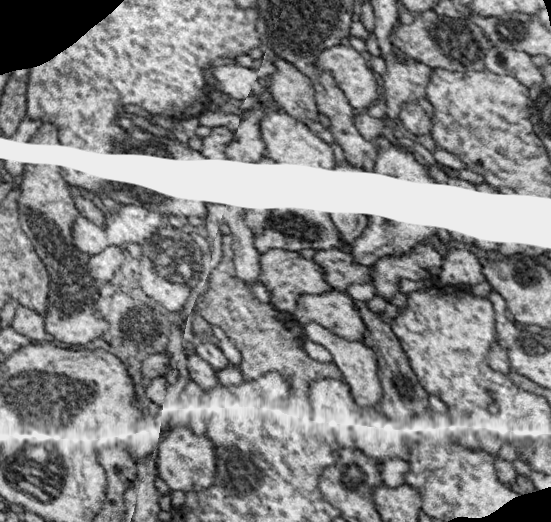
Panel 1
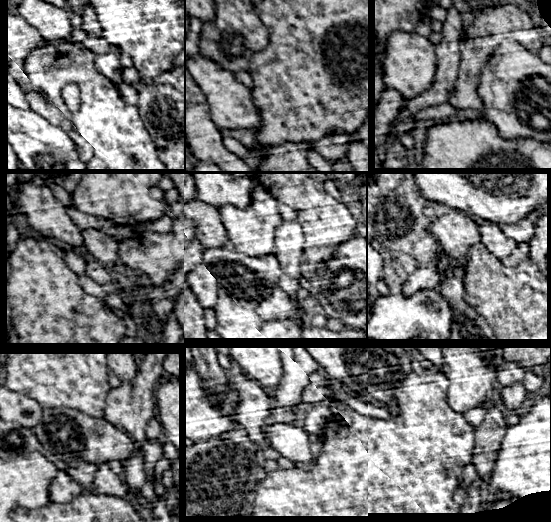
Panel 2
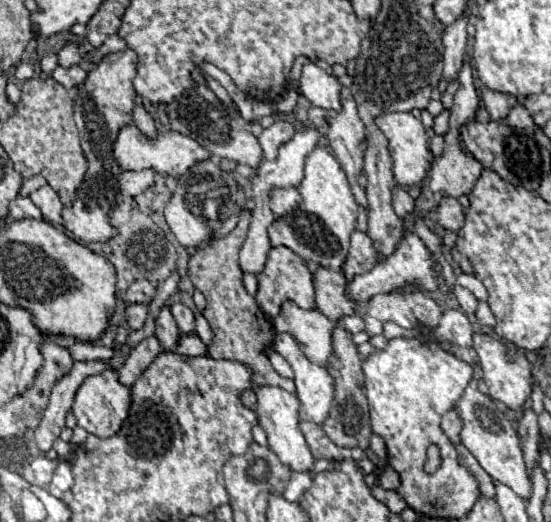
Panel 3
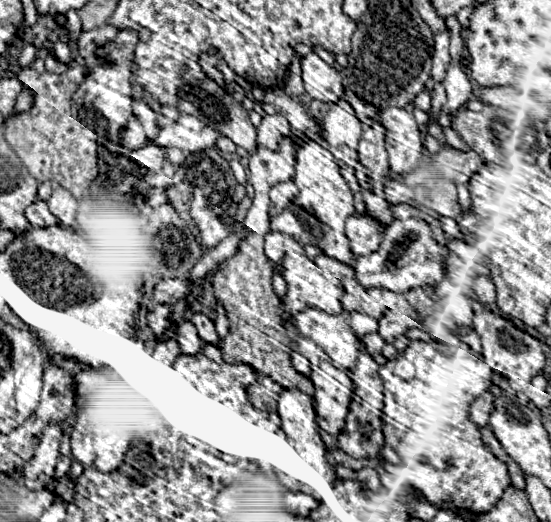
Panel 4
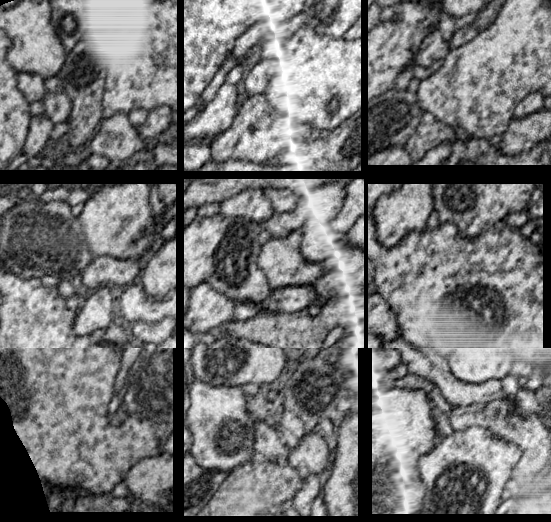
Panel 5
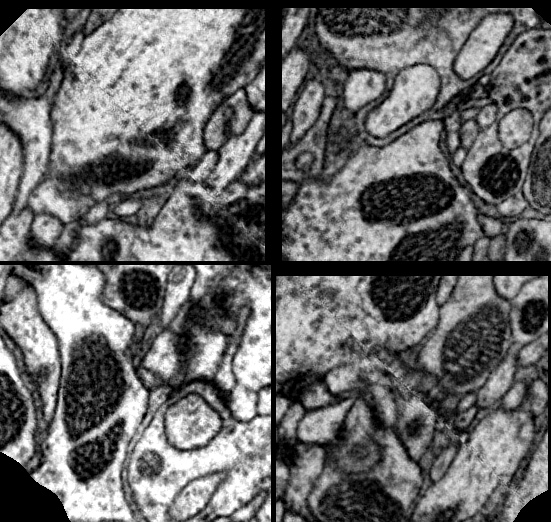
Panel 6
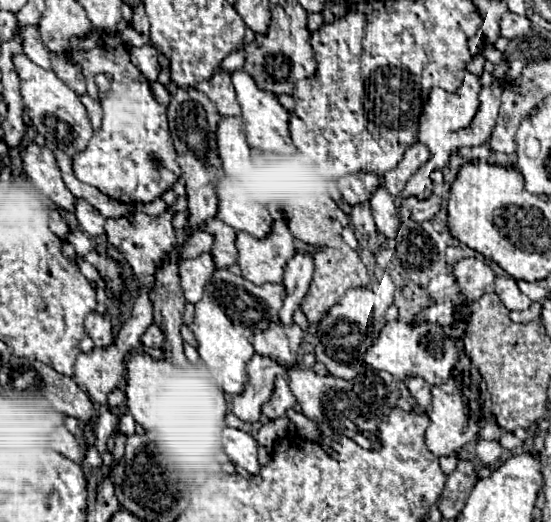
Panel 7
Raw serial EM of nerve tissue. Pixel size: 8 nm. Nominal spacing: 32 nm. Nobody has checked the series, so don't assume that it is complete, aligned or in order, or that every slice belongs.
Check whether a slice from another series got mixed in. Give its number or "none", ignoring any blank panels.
6

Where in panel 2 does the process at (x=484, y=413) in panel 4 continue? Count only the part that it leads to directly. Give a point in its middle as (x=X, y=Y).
(x=82, y=146)

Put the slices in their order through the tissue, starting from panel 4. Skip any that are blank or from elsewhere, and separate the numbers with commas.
4, 1, 3, 2, 7, 5

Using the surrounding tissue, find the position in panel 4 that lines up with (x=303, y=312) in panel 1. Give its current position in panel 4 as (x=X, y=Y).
(x=303, y=322)

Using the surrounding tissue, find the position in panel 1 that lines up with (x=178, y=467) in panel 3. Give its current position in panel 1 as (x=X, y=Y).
(x=278, y=497)

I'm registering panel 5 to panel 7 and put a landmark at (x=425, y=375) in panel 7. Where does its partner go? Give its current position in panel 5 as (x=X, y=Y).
(x=199, y=441)

